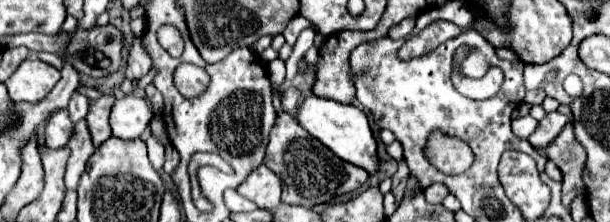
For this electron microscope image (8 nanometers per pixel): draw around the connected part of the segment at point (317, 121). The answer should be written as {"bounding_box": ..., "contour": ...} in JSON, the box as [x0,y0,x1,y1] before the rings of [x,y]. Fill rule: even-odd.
{"bounding_box":[297,96,379,176],"contour":[[[309,96],[299,104],[297,122],[317,140],[321,140],[329,150],[333,150],[341,160],[351,162],[369,172],[369,176],[377,174],[379,170],[379,156],[377,156],[377,140],[369,128],[367,114],[355,106],[337,104],[333,100]]]}

